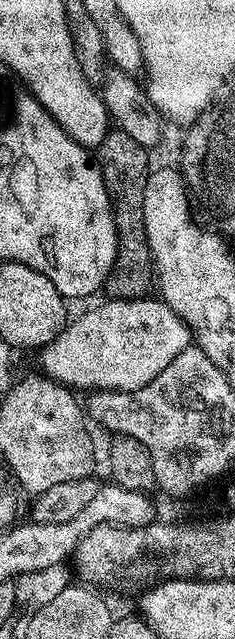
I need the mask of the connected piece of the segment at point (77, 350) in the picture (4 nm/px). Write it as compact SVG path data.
M106 299L103 305L80 314L75 321L73 318L56 340L42 346L41 372L74 391L131 393L152 383L180 351L191 345L190 328L165 301Z

